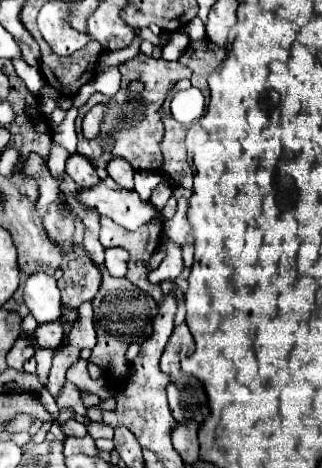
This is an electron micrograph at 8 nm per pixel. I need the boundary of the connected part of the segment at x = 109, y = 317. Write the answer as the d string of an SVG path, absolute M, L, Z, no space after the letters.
M87 212L87 214L79 214L79 216L85 224L83 248L91 256L91 260L95 260L95 264L101 272L101 286L99 286L99 292L95 294L95 298L93 298L93 312L95 312L93 324L95 324L95 332L97 332L97 344L95 344L89 360L93 364L97 364L107 374L111 386L121 388L133 376L133 366L125 358L125 352L127 352L129 344L143 342L143 340L147 340L149 334L153 334L153 314L157 316L159 304L147 292L143 292L135 284L131 284L127 278L109 276L109 272L103 264L105 248L99 242L99 214Z

